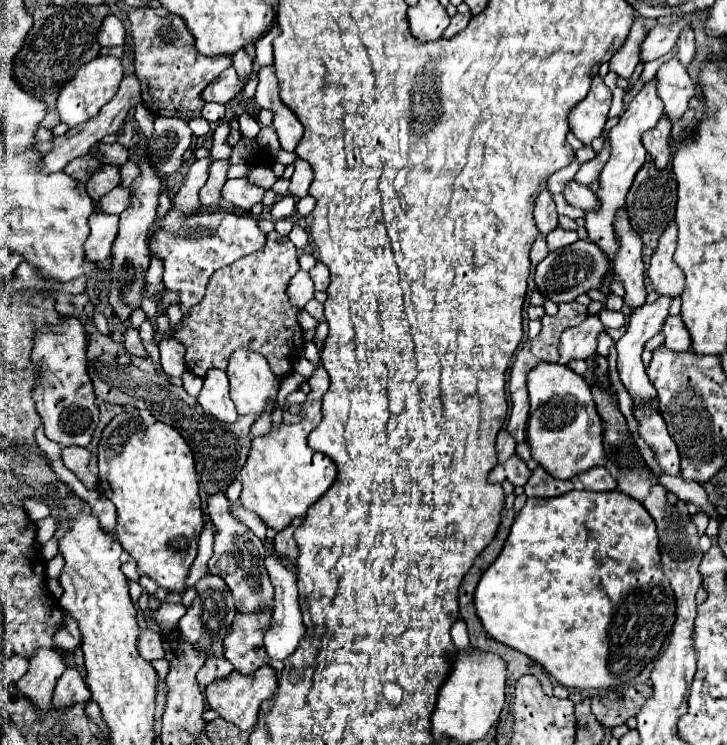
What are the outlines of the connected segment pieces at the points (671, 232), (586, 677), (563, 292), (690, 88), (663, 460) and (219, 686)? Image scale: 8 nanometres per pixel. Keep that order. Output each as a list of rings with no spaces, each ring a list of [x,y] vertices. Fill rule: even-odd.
[[[670,223],[666,231],[660,235],[658,247],[650,259],[648,279],[660,295],[678,297],[684,289],[684,273],[672,259],[674,249],[676,249],[676,223]]]
[[[582,489],[582,491],[570,491],[570,493],[564,493],[560,497],[550,497],[550,499],[530,497],[524,503],[524,507],[520,509],[520,513],[516,515],[502,553],[482,573],[480,583],[476,585],[476,591],[474,591],[476,615],[478,615],[488,637],[528,655],[532,661],[542,665],[546,669],[546,673],[552,675],[562,687],[572,687],[572,689],[614,687],[614,685],[620,685],[620,683],[634,679],[658,655],[664,639],[668,637],[668,631],[672,631],[672,623],[676,619],[676,601],[674,601],[670,585],[666,583],[666,579],[662,579],[660,569],[656,569],[656,567],[660,567],[658,559],[660,559],[658,533],[656,533],[656,525],[652,523],[652,517],[642,511],[640,503],[636,503],[632,497],[628,497],[624,493],[618,493],[618,491],[594,493],[594,491]],[[652,567],[658,573],[656,577],[652,577],[652,571],[650,571]]]
[[[578,239],[568,247],[550,251],[550,255],[540,261],[534,273],[534,283],[536,283],[536,289],[546,299],[552,299],[554,303],[562,303],[562,301],[566,303],[566,301],[574,301],[578,295],[586,293],[588,289],[598,289],[608,269],[610,269],[610,263],[606,255],[600,251],[600,247],[596,247],[590,241]]]
[[[670,59],[660,65],[656,71],[656,83],[658,95],[666,107],[666,117],[670,121],[678,121],[696,93],[696,83],[690,79],[686,67],[678,59]]]
[[[654,407],[634,409],[636,419],[640,421],[640,435],[652,447],[660,469],[666,475],[680,475],[680,455],[678,447],[666,431],[664,419],[658,415]]]
[[[262,665],[256,673],[252,675],[242,675],[238,671],[232,671],[226,679],[218,679],[214,683],[210,683],[206,687],[206,701],[210,705],[210,709],[214,709],[222,719],[232,721],[236,727],[240,729],[252,729],[256,725],[256,717],[258,717],[258,709],[262,705],[264,699],[272,697],[272,693],[276,691],[276,671],[270,665]]]

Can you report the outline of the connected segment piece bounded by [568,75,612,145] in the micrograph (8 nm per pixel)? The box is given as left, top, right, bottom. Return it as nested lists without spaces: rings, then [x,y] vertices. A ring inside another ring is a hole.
[[[596,75],[592,79],[592,87],[590,87],[588,95],[582,99],[582,103],[572,107],[572,111],[568,115],[570,131],[584,145],[590,145],[592,139],[602,135],[604,123],[608,119],[610,103],[612,103],[612,91],[604,85],[602,77]]]

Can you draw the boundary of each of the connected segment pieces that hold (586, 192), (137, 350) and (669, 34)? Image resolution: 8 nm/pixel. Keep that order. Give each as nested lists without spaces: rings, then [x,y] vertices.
[[[568,181],[566,187],[564,187],[564,197],[570,205],[582,209],[582,211],[588,211],[592,207],[598,207],[598,199],[596,195],[582,183],[576,183],[576,181]]]
[[[128,327],[126,335],[124,335],[124,347],[126,347],[128,353],[132,353],[136,357],[144,357],[146,355],[146,351],[144,351],[144,347],[140,343],[140,337],[138,337],[138,329]]]
[[[682,19],[674,25],[656,25],[654,29],[650,29],[646,39],[640,45],[640,61],[646,63],[646,61],[658,59],[664,53],[668,53],[676,45],[676,39],[684,25],[692,25],[692,19],[690,21]]]

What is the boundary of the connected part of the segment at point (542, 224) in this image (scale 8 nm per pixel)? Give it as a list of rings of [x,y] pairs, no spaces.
[[[544,189],[538,199],[536,199],[536,209],[534,209],[534,219],[542,235],[548,235],[552,229],[558,227],[558,215],[556,215],[556,205],[552,201],[552,193]]]

